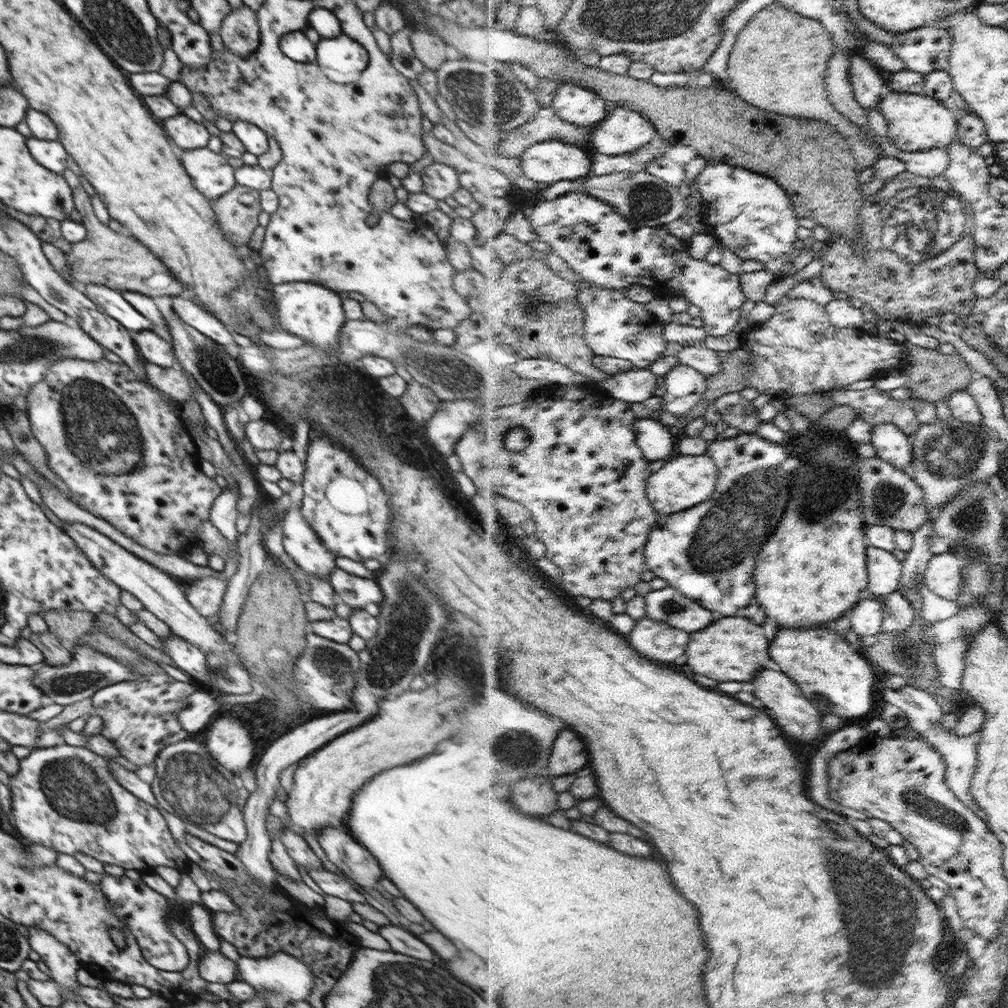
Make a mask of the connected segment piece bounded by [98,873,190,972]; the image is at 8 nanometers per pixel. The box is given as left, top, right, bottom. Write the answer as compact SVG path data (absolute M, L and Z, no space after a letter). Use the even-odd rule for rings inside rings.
M105 873L105 877L98 884L107 896L107 901L113 913L125 920L128 928L136 937L141 953L150 966L166 972L181 972L188 967L190 957L187 948L171 933L167 920L170 918L170 902L159 892L152 890L142 880L132 880L126 875L112 876Z

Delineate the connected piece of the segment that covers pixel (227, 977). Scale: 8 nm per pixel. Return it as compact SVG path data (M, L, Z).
M207 950L200 959L198 972L208 983L231 984L236 981L237 962L232 962L221 951Z

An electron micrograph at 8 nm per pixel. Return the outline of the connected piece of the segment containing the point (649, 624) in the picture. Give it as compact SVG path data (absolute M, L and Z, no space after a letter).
M650 616L639 620L630 639L640 654L657 662L674 662L690 646L690 632Z

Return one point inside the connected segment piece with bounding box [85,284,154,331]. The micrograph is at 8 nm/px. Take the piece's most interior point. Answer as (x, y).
(111, 302)

